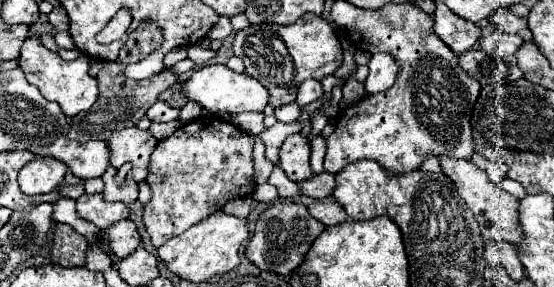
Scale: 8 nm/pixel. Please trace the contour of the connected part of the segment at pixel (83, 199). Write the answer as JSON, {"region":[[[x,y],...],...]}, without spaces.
{"region":[[[82,194],[76,200],[76,210],[84,220],[94,222],[100,230],[130,216],[130,208],[124,202],[108,202],[102,194]]]}

